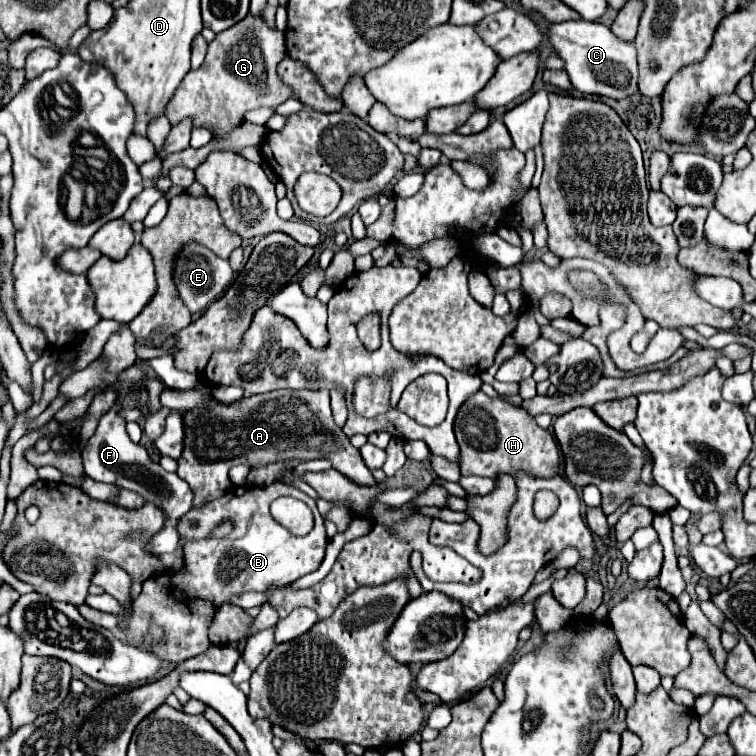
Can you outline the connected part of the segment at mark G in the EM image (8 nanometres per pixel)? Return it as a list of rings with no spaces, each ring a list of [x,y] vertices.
[[[248,14],[242,22],[220,32],[210,42],[204,66],[184,76],[166,106],[170,124],[174,126],[190,118],[194,128],[206,128],[214,138],[224,138],[244,122],[246,112],[260,106],[280,106],[294,94],[276,72],[282,54],[286,54],[284,34],[268,28],[262,18],[252,18]]]

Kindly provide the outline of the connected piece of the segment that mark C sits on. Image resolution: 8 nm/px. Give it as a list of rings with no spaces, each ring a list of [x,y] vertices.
[[[574,20],[552,24],[550,42],[558,56],[566,62],[566,72],[572,86],[584,96],[606,96],[624,100],[638,94],[638,50],[634,42],[616,38],[616,34],[602,22]]]

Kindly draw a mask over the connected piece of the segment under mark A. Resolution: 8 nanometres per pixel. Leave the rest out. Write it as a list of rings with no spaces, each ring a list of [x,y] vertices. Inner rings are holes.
[[[276,390],[242,398],[230,406],[214,402],[212,410],[188,410],[184,422],[188,422],[188,430],[184,458],[178,460],[178,476],[190,484],[194,506],[220,498],[230,486],[228,470],[244,462],[258,466],[286,458],[326,458],[354,482],[376,482],[364,464],[360,450],[354,448],[350,438],[332,422],[326,390]]]

